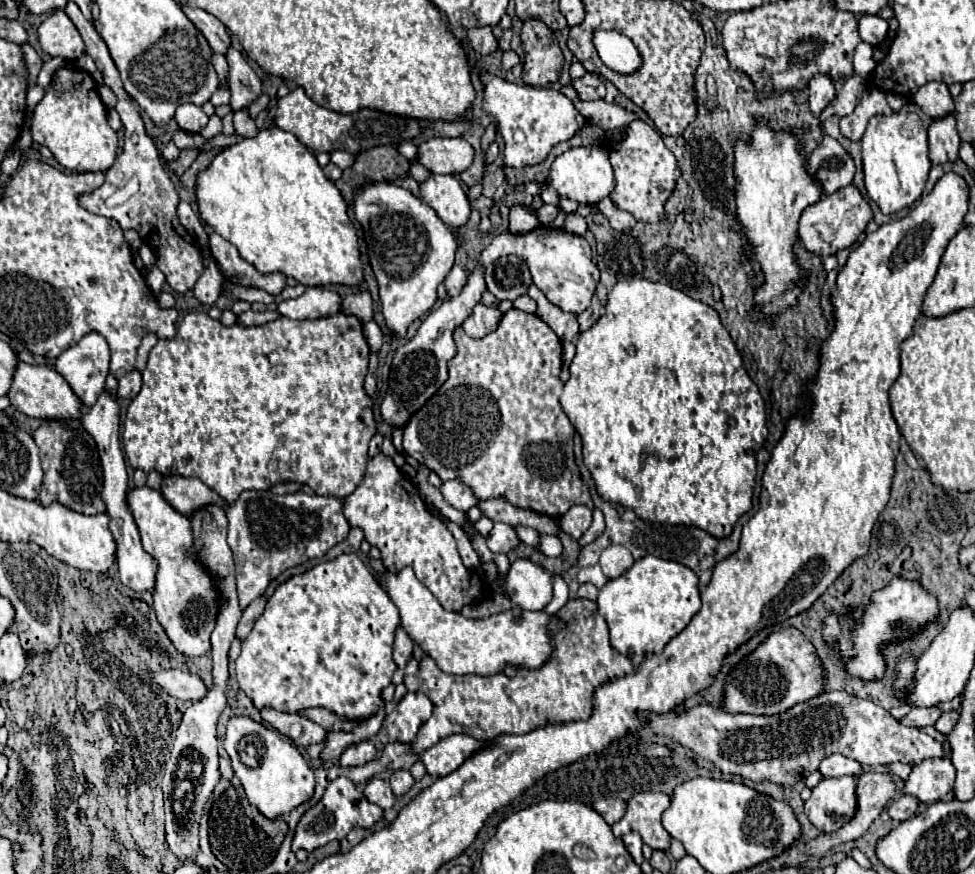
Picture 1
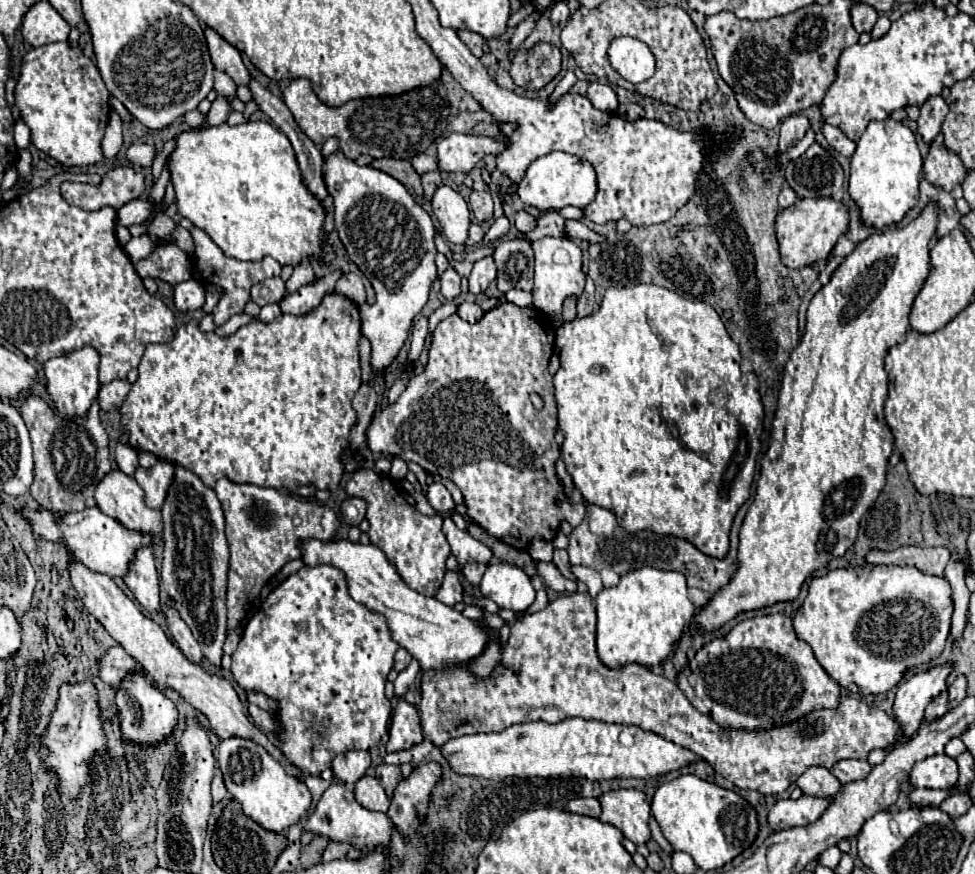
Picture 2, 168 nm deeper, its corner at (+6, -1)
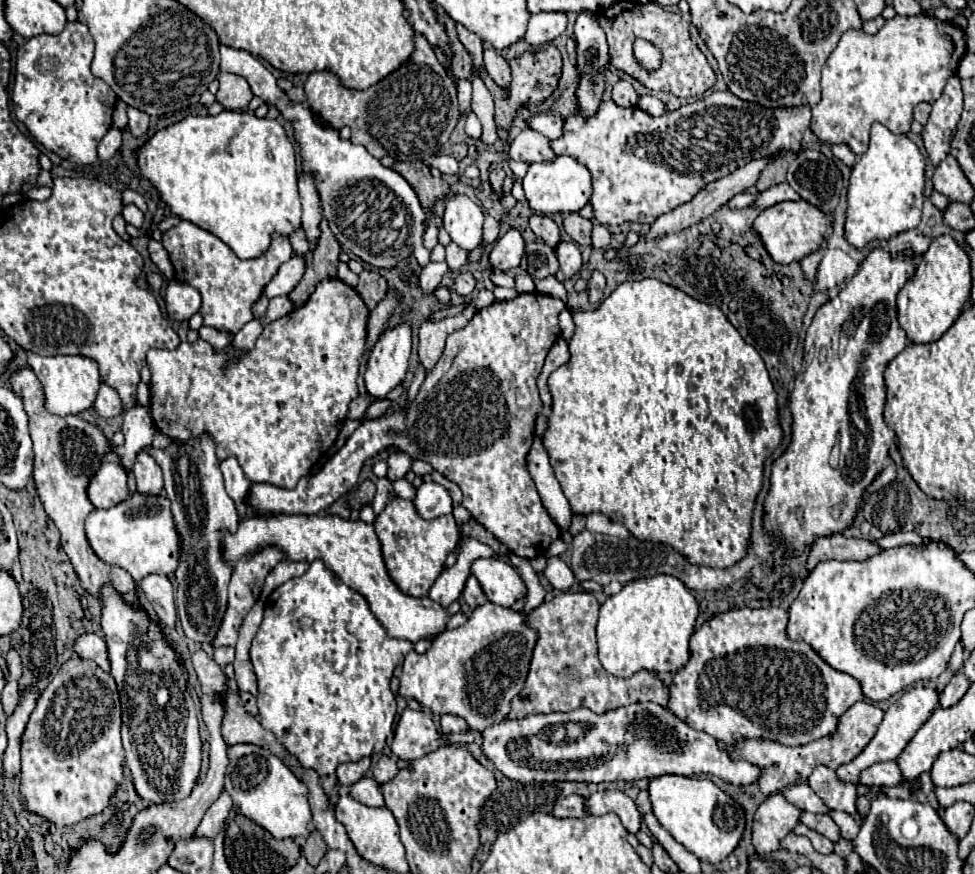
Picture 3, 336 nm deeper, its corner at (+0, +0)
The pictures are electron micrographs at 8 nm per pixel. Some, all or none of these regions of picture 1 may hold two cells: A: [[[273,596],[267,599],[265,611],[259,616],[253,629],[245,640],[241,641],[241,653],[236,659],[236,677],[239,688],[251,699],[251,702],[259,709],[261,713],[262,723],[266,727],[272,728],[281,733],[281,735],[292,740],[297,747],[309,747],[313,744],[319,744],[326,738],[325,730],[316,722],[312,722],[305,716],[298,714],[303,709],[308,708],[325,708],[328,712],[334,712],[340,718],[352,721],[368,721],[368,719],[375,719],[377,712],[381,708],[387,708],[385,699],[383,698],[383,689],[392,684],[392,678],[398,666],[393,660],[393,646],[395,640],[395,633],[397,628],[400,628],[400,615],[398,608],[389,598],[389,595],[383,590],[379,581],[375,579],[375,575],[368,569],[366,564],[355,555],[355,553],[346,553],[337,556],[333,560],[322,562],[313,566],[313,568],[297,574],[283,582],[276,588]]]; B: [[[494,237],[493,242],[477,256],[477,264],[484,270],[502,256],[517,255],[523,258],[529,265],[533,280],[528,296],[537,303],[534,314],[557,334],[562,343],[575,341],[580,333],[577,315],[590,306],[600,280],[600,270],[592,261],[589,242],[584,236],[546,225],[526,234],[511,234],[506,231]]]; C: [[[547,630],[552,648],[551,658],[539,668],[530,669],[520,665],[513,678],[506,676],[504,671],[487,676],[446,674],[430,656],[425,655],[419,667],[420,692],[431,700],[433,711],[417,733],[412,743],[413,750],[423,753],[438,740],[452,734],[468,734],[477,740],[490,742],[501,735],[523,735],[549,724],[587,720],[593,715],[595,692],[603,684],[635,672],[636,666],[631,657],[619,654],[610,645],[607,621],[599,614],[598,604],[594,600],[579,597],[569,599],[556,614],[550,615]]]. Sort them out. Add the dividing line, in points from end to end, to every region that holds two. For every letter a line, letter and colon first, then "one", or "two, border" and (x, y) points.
A: two, border (259, 709), (261, 707), (272, 707), (280, 711), (297, 713)
B: two, border (533, 285), (551, 302), (565, 311), (576, 315)
C: one

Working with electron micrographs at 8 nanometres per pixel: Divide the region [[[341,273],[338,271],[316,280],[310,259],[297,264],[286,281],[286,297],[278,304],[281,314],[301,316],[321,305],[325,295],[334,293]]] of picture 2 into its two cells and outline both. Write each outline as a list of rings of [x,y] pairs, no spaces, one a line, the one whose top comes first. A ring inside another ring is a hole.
[[[304,258],[297,264],[289,280],[286,281],[286,296],[297,291],[299,287],[312,283],[316,280],[310,259]]]
[[[338,271],[331,272],[320,280],[299,287],[278,304],[281,314],[301,316],[313,311],[321,305],[325,295],[334,293],[335,284],[340,276]]]

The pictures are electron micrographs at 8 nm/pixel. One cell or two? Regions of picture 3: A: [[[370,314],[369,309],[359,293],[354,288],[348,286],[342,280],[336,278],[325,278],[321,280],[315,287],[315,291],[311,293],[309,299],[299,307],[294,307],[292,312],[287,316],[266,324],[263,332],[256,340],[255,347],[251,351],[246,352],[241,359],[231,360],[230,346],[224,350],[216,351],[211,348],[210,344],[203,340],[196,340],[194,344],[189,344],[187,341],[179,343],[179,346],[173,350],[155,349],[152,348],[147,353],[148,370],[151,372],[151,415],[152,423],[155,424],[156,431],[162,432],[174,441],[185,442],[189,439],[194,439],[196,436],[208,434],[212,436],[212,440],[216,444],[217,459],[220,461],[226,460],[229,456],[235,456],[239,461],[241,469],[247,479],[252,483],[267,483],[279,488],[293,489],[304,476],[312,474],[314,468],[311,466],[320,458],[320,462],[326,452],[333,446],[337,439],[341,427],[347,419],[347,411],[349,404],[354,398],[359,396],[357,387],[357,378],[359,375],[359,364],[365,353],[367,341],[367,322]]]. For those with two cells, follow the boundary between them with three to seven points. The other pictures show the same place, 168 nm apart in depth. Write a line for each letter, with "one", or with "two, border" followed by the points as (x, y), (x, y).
A: one

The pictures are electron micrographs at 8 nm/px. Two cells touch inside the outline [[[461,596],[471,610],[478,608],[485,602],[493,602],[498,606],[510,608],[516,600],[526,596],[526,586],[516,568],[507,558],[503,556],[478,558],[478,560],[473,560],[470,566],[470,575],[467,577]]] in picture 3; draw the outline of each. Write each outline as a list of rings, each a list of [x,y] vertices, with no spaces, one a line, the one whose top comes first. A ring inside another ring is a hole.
[[[503,556],[473,560],[470,566],[470,575],[477,578],[488,602],[493,602],[493,604],[498,604],[498,606],[510,608],[516,600],[523,599],[526,596],[526,586],[523,579],[510,561]]]
[[[473,575],[467,577],[461,596],[471,610],[478,608],[478,606],[485,604],[485,602],[488,602],[477,578]]]

